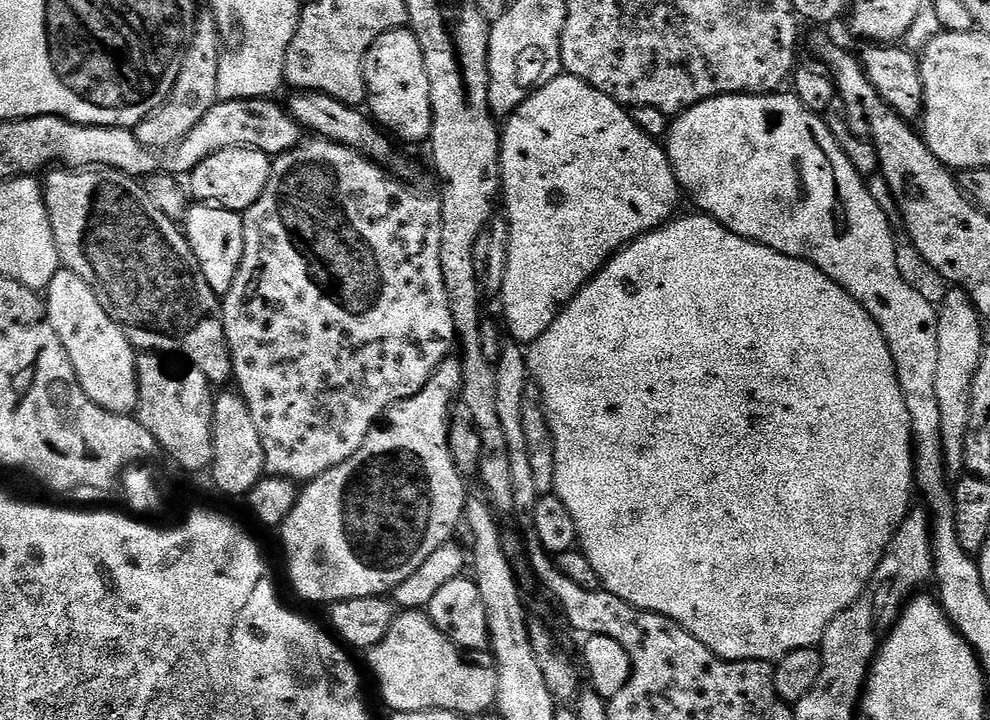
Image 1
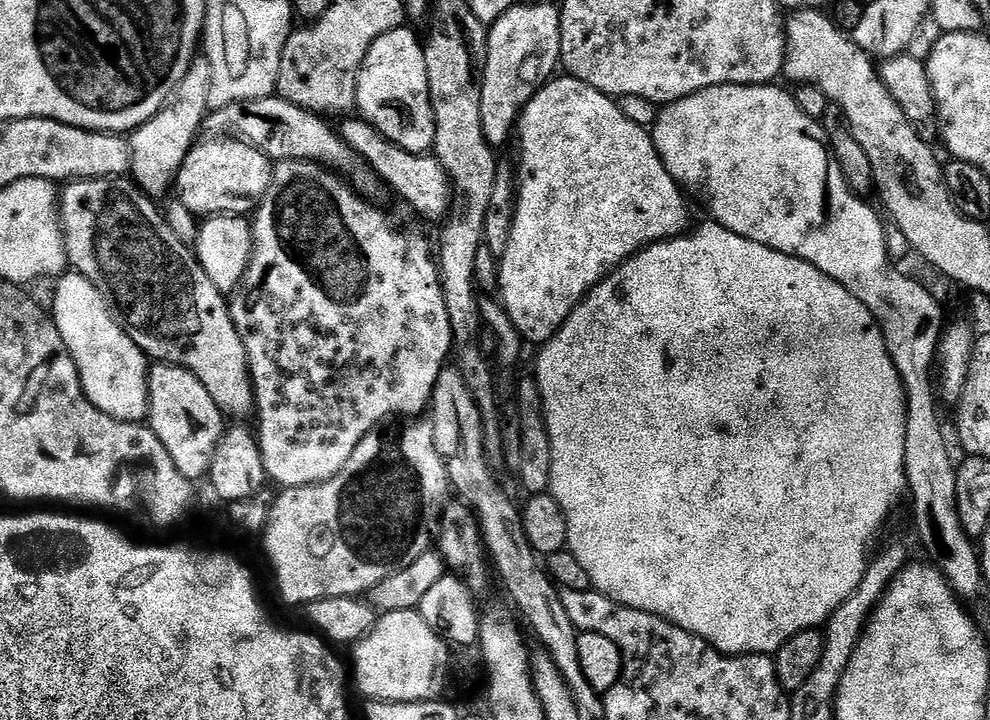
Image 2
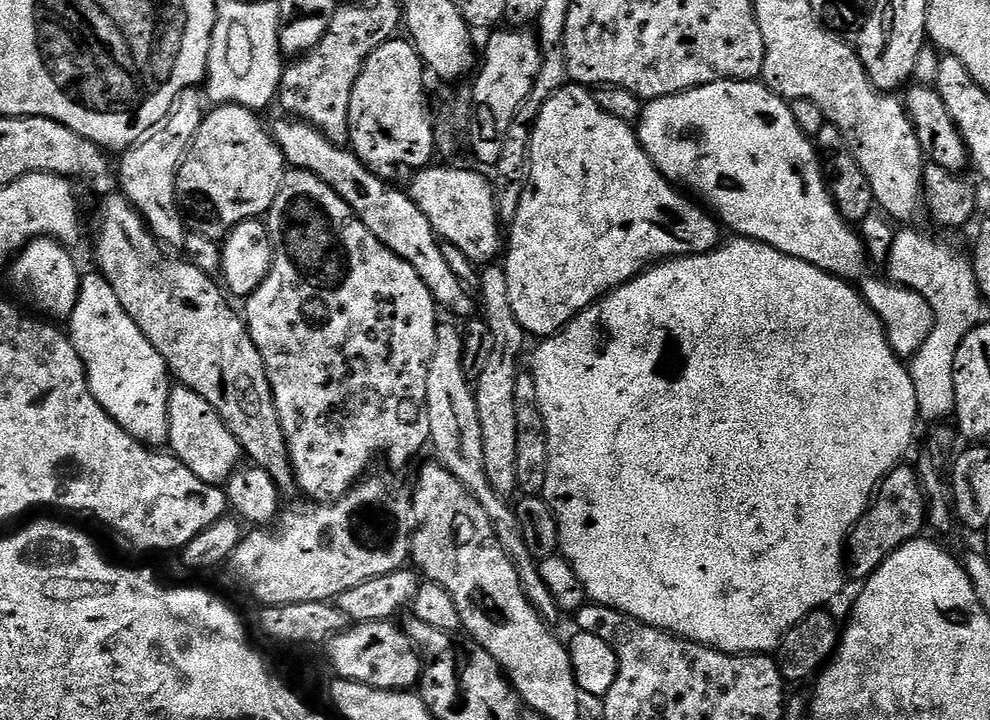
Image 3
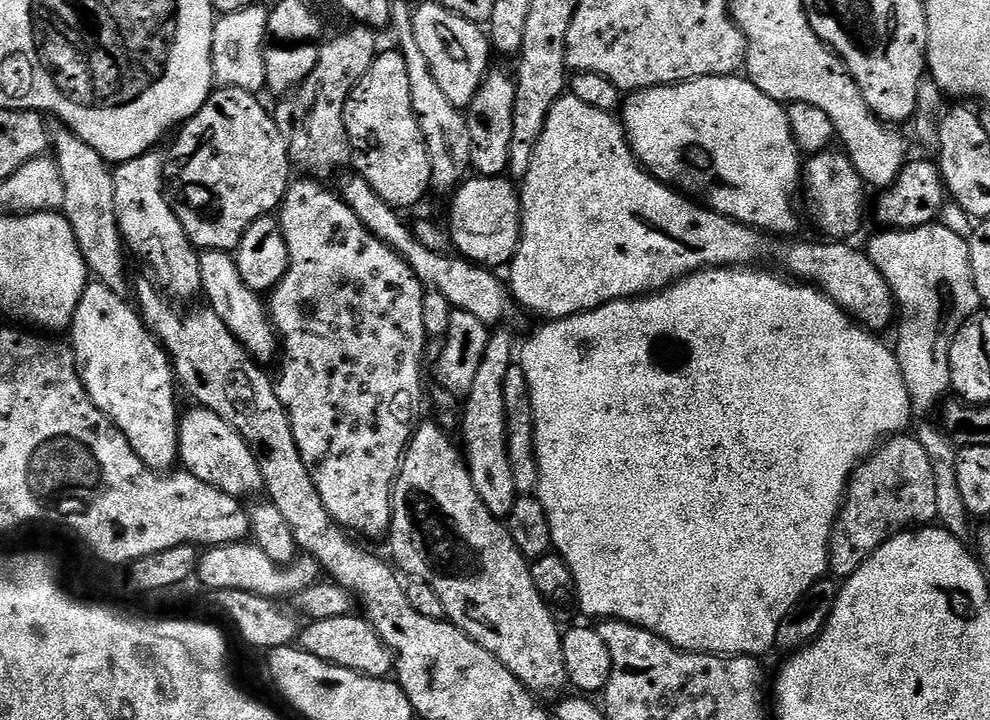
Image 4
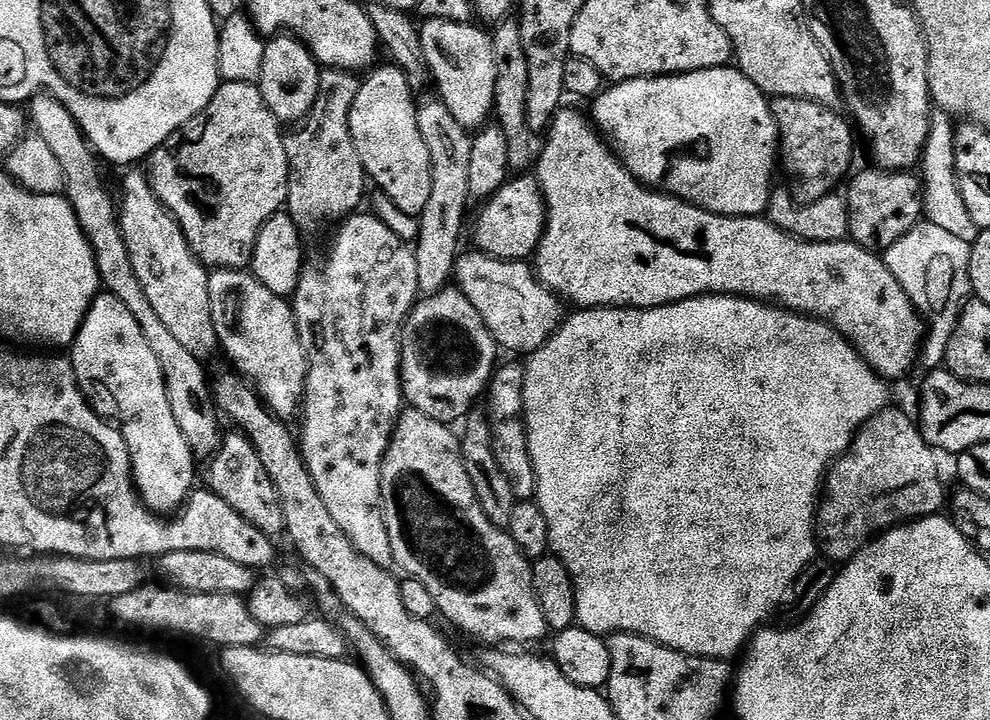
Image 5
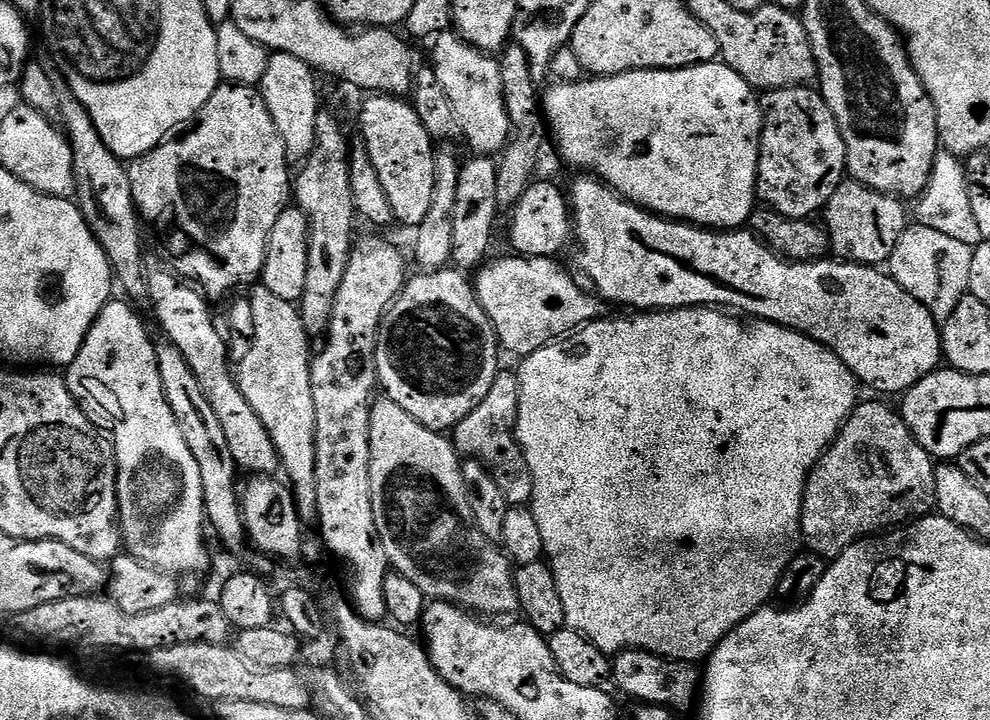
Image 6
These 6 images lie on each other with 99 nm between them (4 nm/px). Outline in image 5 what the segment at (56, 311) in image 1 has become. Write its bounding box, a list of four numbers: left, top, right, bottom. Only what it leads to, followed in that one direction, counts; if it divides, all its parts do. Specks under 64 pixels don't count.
[70,294,198,514]

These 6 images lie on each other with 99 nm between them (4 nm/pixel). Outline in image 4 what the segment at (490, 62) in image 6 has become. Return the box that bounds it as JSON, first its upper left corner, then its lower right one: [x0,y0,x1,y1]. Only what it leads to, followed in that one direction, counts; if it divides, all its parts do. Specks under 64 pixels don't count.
[412,2,490,109]

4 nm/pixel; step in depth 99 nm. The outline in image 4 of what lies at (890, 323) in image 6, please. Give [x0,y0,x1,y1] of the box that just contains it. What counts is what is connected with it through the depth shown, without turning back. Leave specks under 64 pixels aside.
[506,94,894,333]

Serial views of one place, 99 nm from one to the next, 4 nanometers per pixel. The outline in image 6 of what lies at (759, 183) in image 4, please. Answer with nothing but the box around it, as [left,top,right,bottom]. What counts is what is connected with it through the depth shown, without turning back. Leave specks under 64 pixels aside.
[542,62,764,230]

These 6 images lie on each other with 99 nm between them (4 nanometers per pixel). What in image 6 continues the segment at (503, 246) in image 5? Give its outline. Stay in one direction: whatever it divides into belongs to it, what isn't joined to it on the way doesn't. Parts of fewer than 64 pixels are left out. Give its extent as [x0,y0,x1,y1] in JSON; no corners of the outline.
[508,179,574,258]

